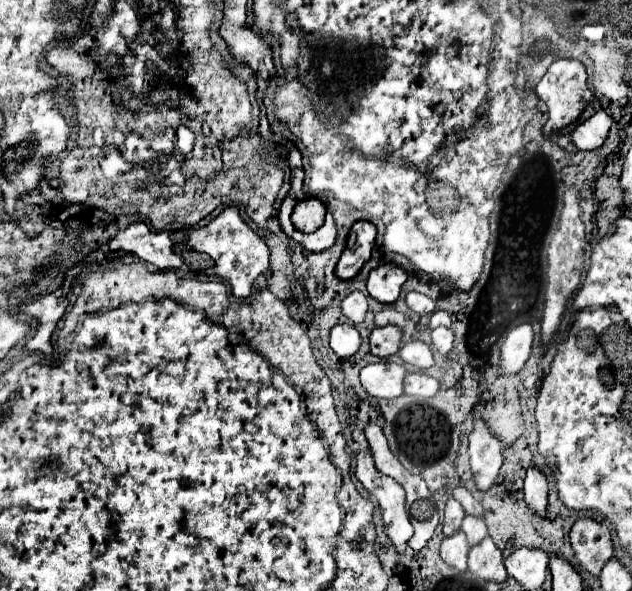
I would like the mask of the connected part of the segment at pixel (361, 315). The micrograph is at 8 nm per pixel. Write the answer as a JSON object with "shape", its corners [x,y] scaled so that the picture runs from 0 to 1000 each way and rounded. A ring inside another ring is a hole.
{"shape":[[[555,494],[543,511],[540,511],[540,528],[549,535],[559,548],[568,548],[578,541],[581,531],[581,504],[574,494]]]}

